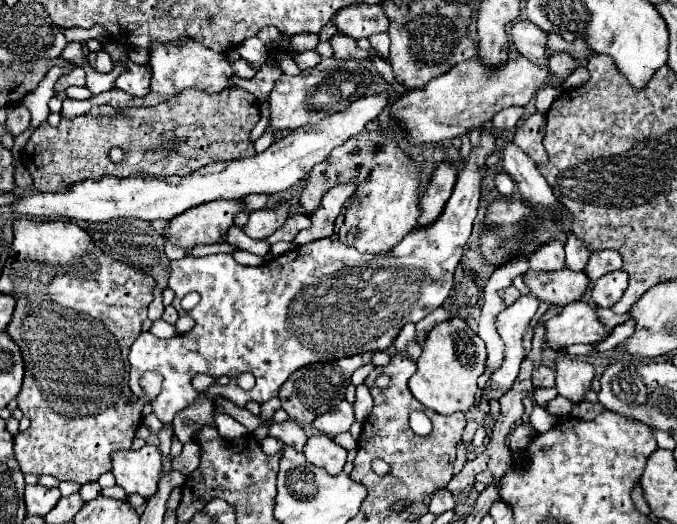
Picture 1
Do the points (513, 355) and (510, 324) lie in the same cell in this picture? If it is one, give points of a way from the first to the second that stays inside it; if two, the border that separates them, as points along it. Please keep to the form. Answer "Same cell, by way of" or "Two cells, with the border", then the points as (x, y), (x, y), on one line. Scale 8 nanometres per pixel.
Same cell, by way of (510, 340)

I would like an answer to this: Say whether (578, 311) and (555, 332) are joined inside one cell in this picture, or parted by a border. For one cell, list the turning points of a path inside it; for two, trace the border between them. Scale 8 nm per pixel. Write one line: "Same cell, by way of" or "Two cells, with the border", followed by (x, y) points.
Same cell, by way of (564, 322)

